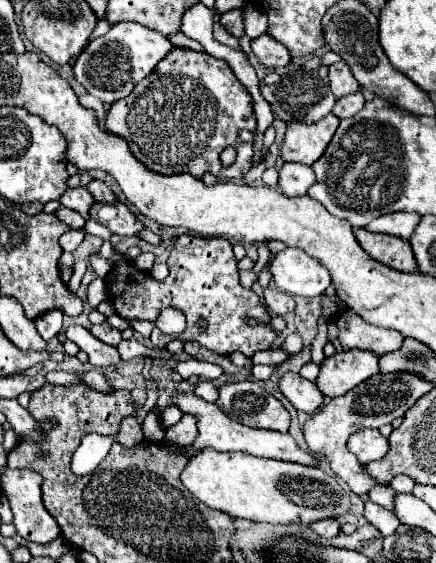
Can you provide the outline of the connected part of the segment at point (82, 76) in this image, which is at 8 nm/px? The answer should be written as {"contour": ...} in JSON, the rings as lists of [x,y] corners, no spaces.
{"contour":[[[116,23],[106,35],[88,43],[74,63],[74,77],[86,87],[86,91],[98,97],[104,103],[114,103],[126,97],[138,81],[148,77],[156,63],[170,51],[174,45],[160,33],[146,29],[138,23]]]}

